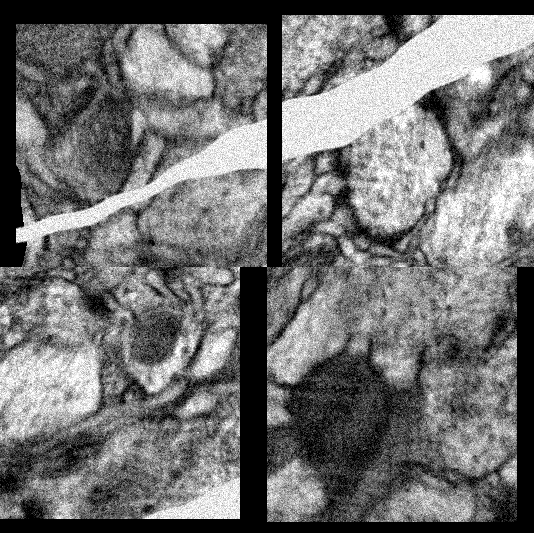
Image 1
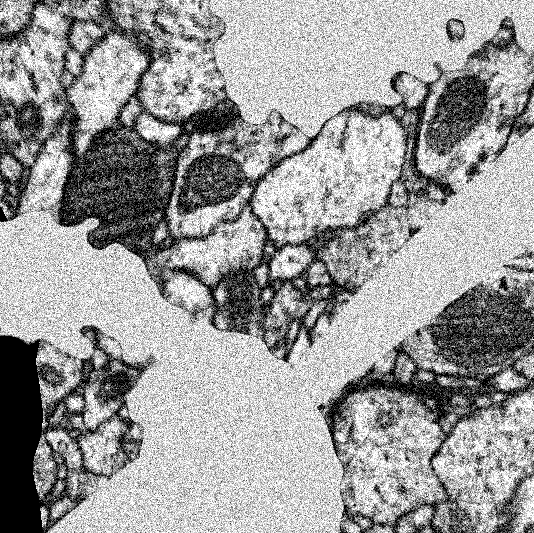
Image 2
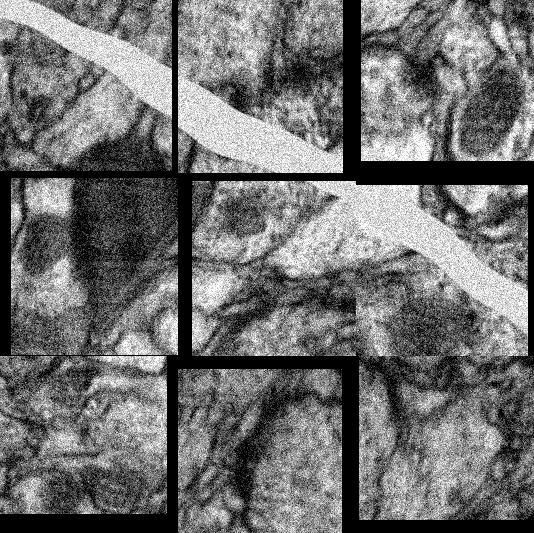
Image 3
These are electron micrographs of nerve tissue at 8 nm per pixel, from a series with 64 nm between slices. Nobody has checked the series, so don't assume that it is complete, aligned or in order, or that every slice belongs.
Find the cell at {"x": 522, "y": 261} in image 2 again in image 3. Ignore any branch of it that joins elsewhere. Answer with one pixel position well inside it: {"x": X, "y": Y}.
{"x": 495, "y": 232}

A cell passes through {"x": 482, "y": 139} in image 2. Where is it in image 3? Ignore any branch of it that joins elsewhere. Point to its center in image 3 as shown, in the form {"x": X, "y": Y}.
{"x": 492, "y": 130}

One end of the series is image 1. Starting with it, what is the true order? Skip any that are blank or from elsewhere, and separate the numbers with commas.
1, 3, 2

